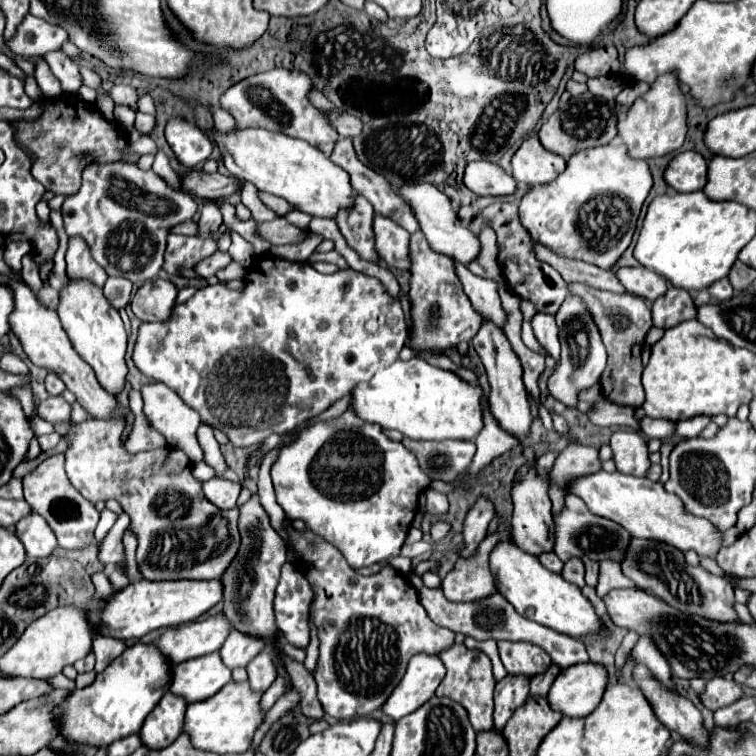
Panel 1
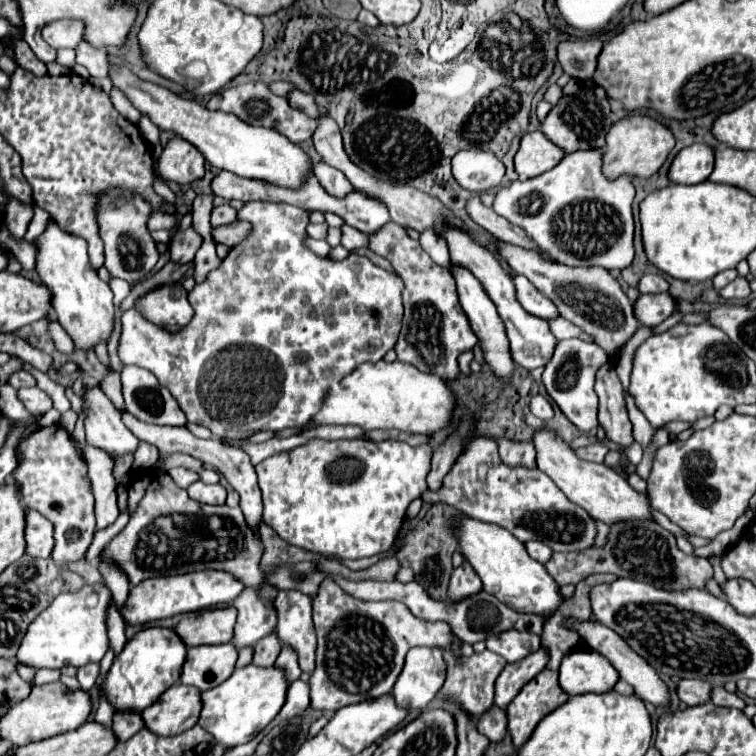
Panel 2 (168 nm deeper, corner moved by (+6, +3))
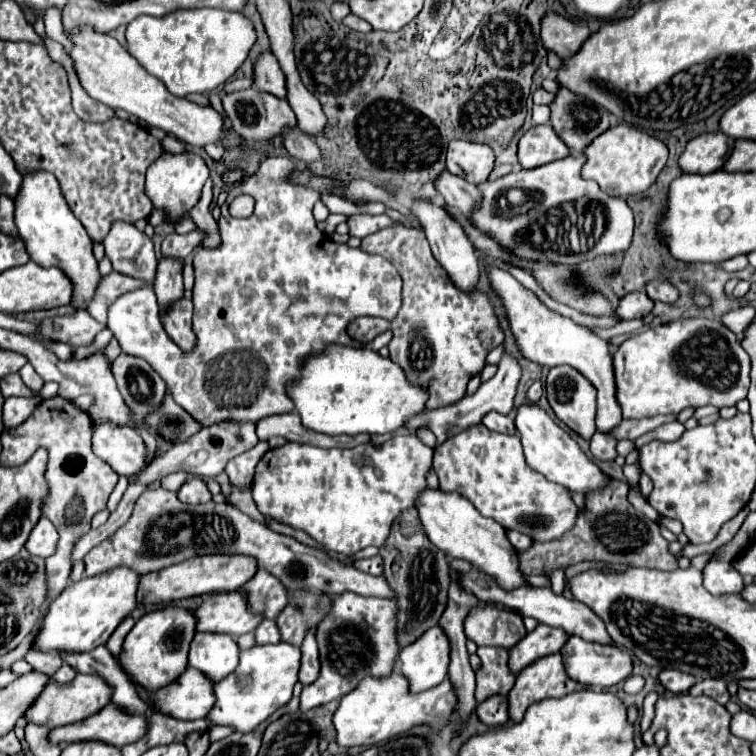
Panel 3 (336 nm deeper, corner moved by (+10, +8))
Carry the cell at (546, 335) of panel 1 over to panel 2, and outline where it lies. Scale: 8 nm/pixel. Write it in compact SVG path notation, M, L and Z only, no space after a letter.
M555 318L555 320L549 320L549 324L551 324L551 332L555 334L555 338L559 338L559 340L565 340L565 338L580 338L587 342L594 342L593 338L586 334L579 326L573 326L573 324L569 324L565 318Z

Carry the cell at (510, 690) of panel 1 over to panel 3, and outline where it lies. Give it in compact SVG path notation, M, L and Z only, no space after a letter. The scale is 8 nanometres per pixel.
M537 625L535 631L527 633L525 639L521 639L511 651L509 651L509 671L513 675L519 675L527 665L533 661L557 653L569 635L565 635L561 629L549 627L549 625Z

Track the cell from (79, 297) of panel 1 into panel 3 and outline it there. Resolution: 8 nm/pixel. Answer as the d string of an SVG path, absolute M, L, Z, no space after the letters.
M49 173L23 175L21 197L17 197L15 203L15 225L19 229L19 237L25 243L29 259L41 267L61 269L73 283L73 297L71 297L73 309L75 311L85 309L99 287L101 273L97 269L97 259L93 257L91 251L93 243L85 227L77 221L77 217L67 207L67 201L53 175Z

